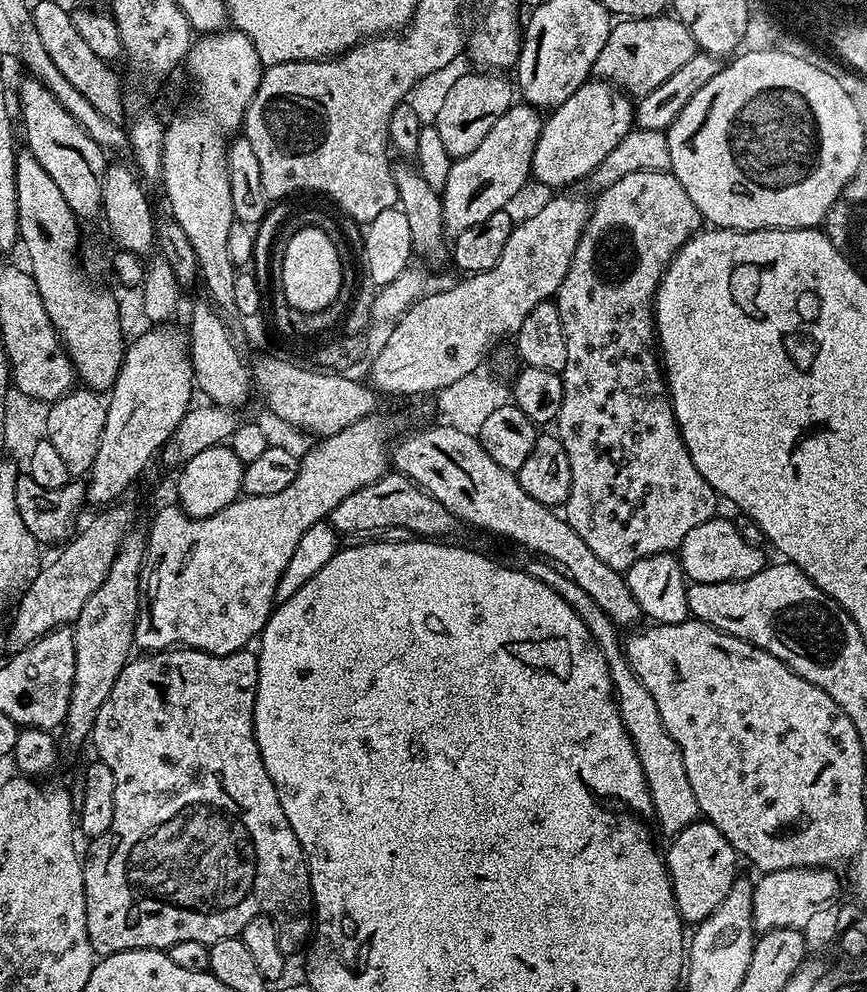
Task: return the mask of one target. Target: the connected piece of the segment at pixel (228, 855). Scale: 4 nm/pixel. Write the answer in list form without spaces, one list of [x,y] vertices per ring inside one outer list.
[[[177,646],[163,652],[148,652],[129,659],[114,682],[114,690],[102,702],[92,727],[90,744],[96,747],[99,763],[114,770],[114,822],[106,834],[95,837],[83,857],[84,897],[86,898],[86,930],[92,943],[93,953],[101,957],[116,952],[129,952],[139,948],[166,950],[174,942],[202,942],[211,945],[222,938],[239,936],[250,918],[261,915],[267,904],[288,904],[300,908],[312,904],[311,891],[305,890],[308,865],[302,862],[300,843],[296,840],[290,822],[278,802],[278,790],[266,774],[262,754],[258,750],[254,730],[254,706],[258,686],[258,656],[255,651],[241,650],[225,656],[199,652],[197,648]]]

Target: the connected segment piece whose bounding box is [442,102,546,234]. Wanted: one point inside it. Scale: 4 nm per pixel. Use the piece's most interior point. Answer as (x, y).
(483, 182)

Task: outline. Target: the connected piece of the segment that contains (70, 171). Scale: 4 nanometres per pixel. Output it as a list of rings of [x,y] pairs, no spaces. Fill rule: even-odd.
[[[27,79],[20,84],[20,112],[18,108],[22,140],[28,143],[25,144],[27,151],[32,152],[38,166],[54,178],[58,190],[62,190],[62,198],[66,198],[76,217],[99,217],[104,203],[105,149],[100,148],[98,142],[86,134],[86,130],[82,130],[80,123],[68,113],[62,102],[58,102],[58,98],[54,98],[41,80]]]

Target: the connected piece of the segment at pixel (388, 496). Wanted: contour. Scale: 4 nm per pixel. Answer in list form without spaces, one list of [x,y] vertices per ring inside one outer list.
[[[392,470],[370,486],[362,486],[362,490],[354,490],[354,494],[342,498],[342,502],[334,506],[330,524],[345,537],[360,538],[364,536],[363,532],[372,532],[375,528],[405,527],[416,538],[448,538],[458,521],[438,498],[419,488],[410,477]]]

